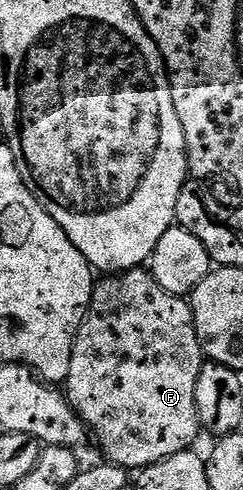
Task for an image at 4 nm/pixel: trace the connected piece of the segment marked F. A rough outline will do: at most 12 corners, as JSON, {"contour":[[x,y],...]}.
{"contour":[[96,280],[67,402],[142,471],[201,434],[190,304]]}

